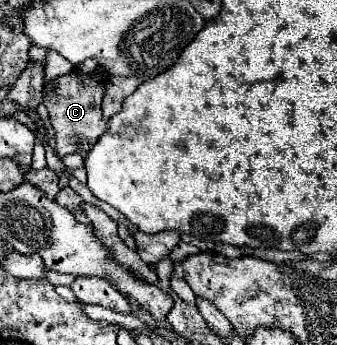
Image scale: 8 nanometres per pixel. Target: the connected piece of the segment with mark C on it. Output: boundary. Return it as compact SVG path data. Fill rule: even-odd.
M72 71L68 75L62 75L56 79L56 95L44 91L44 105L50 115L50 123L56 131L56 153L58 157L64 157L68 153L80 153L88 155L92 143L106 131L106 123L102 119L102 93L104 93L104 83L106 75L94 71L94 73L78 73Z

